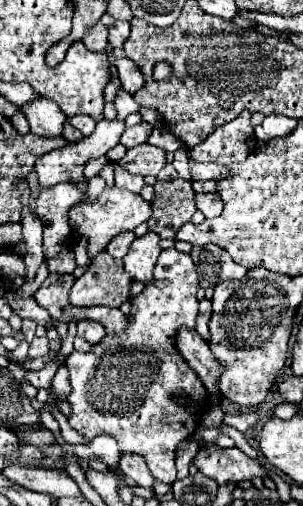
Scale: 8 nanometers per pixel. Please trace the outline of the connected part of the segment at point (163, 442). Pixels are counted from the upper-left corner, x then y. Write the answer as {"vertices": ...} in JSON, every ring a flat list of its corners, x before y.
{"vertices":[[174,247,164,249,154,269,154,283,146,285,144,291,132,299,130,325,126,333,106,335,98,345,92,347,92,351,88,353,74,351,66,359,66,367,70,371,70,387,72,387,68,395,70,427,78,431,78,435,82,435,86,441,92,441,98,435,114,437,122,453,142,455,154,479,168,485,176,479,176,465,174,465,176,445,188,439,196,431,198,415,200,415,200,411,178,405,174,397,188,395,200,405,206,399,206,389,202,387,202,381,198,379,198,375,194,375,194,371,190,371,190,367,182,363,178,351,174,351,174,329,182,325,194,329,196,315,198,315,198,299,196,299,198,285,200,281,192,257,188,253,178,253]]}

